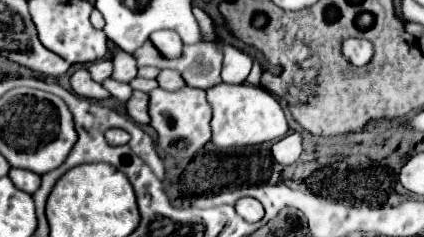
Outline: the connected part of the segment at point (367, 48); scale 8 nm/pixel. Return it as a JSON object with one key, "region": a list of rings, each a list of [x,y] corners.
{"region":[[[343,39],[341,55],[355,67],[363,67],[371,61],[373,45],[367,39]]]}

